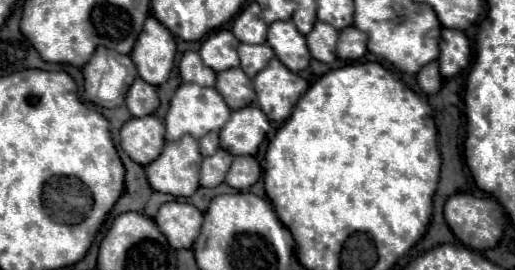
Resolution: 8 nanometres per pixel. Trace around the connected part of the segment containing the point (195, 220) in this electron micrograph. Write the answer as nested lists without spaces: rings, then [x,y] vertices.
[[[169,201],[159,207],[155,223],[173,249],[191,249],[201,233],[203,213],[191,203]]]

